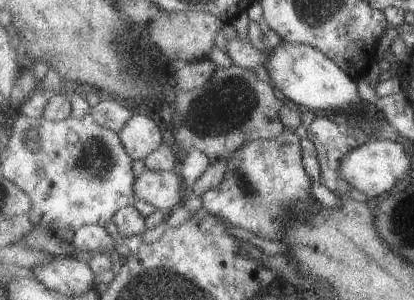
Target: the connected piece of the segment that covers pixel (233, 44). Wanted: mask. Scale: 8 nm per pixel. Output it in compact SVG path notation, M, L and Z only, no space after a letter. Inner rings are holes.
M227 21L225 24L227 27L224 27L224 25L222 27L223 33L225 33L225 37L227 37L226 41L228 42L225 51L234 63L244 68L251 68L252 70L253 67L257 67L257 65L261 65L261 63L263 67L266 67L270 53L267 50L260 51L255 45L246 42L237 33L231 21Z

